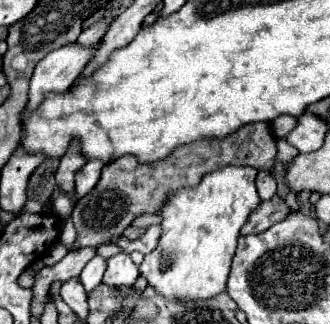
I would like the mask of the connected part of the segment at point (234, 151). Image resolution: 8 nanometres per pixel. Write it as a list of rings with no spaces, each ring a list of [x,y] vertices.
[[[252,122],[224,138],[204,138],[194,140],[194,144],[180,146],[176,152],[172,152],[172,156],[166,156],[156,164],[140,164],[136,162],[136,156],[122,156],[120,160],[112,160],[104,166],[100,182],[80,202],[74,204],[72,220],[78,232],[76,244],[98,248],[100,244],[114,240],[132,224],[138,214],[154,214],[160,204],[164,204],[168,192],[184,186],[196,186],[204,172],[212,172],[214,168],[238,164],[270,170],[274,166],[276,152],[276,138],[272,136],[268,124]]]

